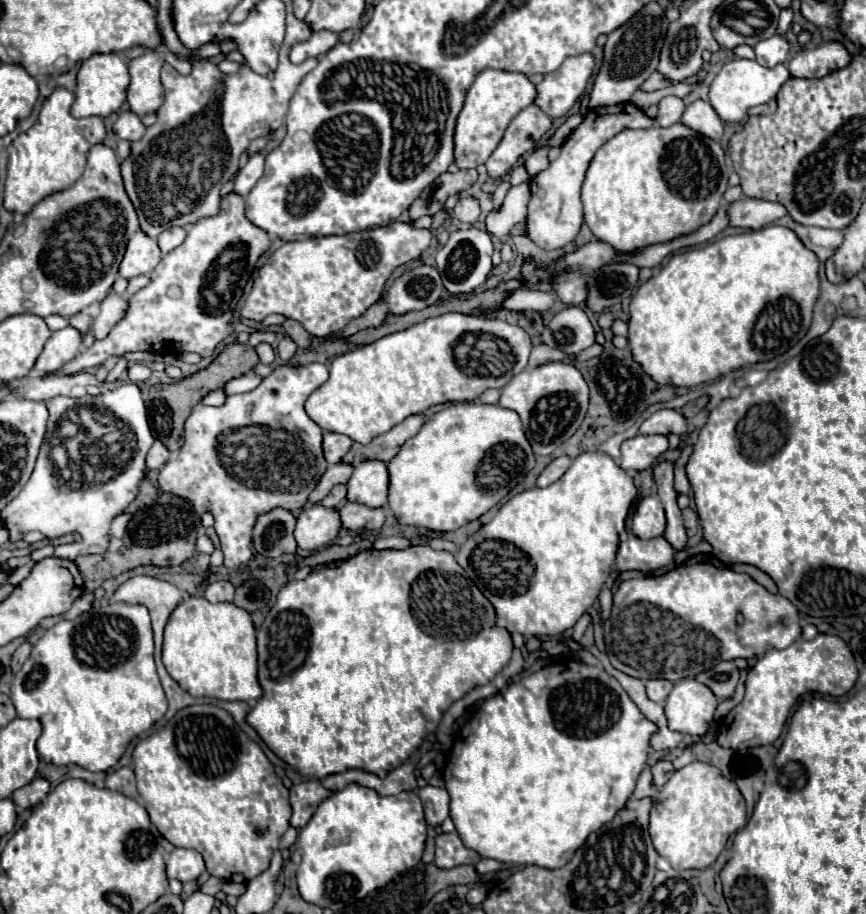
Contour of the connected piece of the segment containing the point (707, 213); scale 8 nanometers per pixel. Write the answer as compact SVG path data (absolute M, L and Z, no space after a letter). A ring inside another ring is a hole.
M675 123L667 129L625 129L609 139L591 159L587 177L581 189L581 201L585 207L585 223L591 233L613 245L617 251L629 253L639 247L671 241L679 235L697 231L709 223L721 207L723 193L727 189L729 169L725 165L725 153L721 145L697 131L691 133L683 123Z

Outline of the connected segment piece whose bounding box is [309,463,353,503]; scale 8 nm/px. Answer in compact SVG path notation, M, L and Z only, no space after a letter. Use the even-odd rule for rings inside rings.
M343 463L329 465L327 471L325 471L325 475L321 477L321 481L317 483L317 487L309 495L309 503L319 503L335 485L347 483L349 477L351 477L351 473L353 473L353 465L343 465Z

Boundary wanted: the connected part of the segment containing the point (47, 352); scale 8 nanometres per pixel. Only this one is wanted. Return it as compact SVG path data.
M65 327L61 331L55 331L49 341L45 343L43 353L35 361L35 369L41 373L53 373L59 371L65 363L69 363L81 347L81 335L73 327Z

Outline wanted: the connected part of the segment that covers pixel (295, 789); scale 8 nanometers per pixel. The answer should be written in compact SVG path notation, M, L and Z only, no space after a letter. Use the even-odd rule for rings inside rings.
M303 781L299 785L291 787L291 827L295 829L303 829L307 825L307 821L313 817L317 805L327 799L331 795L331 791L327 791L319 781Z

